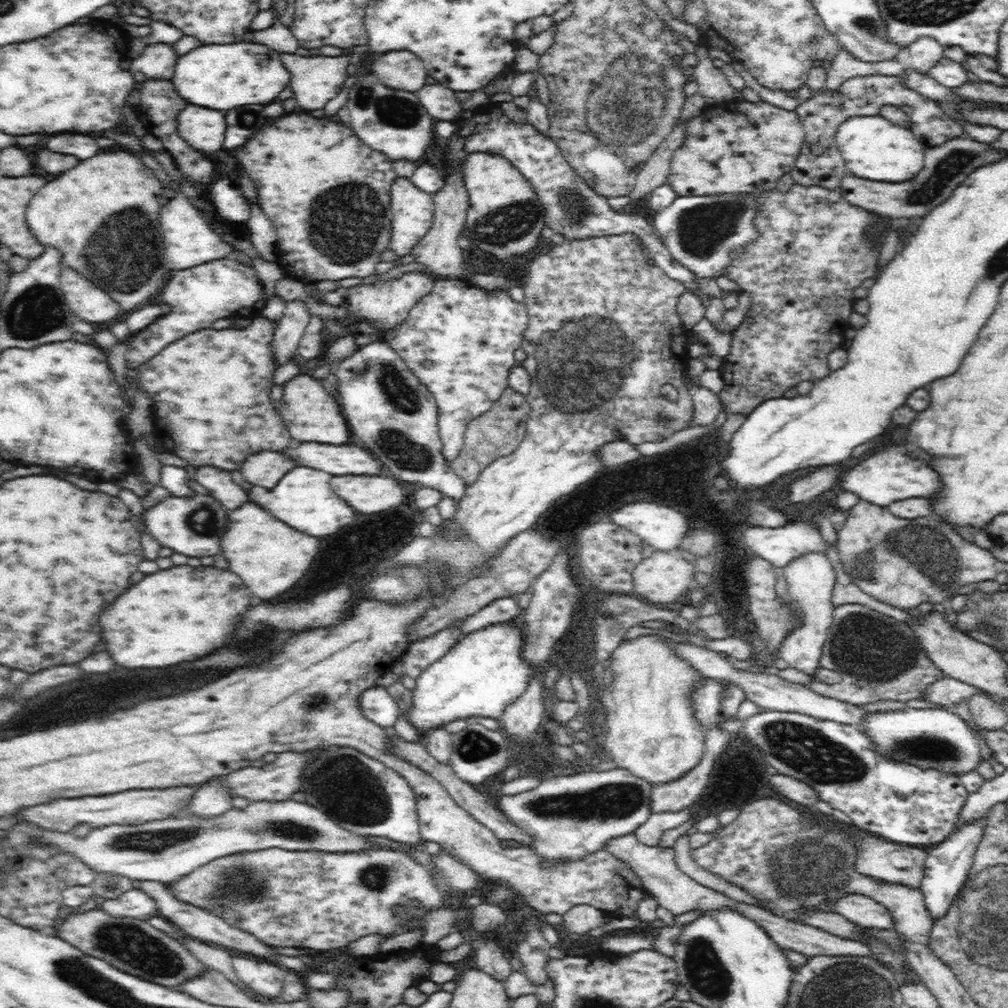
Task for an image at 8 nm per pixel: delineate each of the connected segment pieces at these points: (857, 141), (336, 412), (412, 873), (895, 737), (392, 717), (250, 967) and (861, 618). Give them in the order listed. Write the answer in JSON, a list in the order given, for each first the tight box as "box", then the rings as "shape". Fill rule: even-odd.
[{"box":[835,115,926,184],"shape":[[[881,115],[854,116],[841,123],[835,135],[835,144],[845,160],[847,172],[868,180],[896,184],[914,178],[925,166],[926,149],[911,129],[897,126]]]},{"box":[278,374,348,444],"shape":[[[299,374],[284,383],[284,396],[278,404],[278,412],[290,432],[292,438],[300,442],[320,442],[320,444],[346,444],[348,442],[348,426],[340,412],[342,408],[334,402],[334,397],[324,390],[319,380],[310,374]]]},{"box":[167,848,446,951],"shape":[[[273,848],[259,851],[252,851],[249,853],[237,853],[236,855],[230,855],[227,857],[217,858],[208,862],[205,866],[196,868],[194,872],[179,877],[174,882],[167,883],[167,890],[170,891],[172,896],[176,897],[180,902],[192,904],[197,908],[205,909],[206,911],[217,914],[220,918],[223,918],[230,926],[234,926],[253,934],[260,942],[267,944],[268,946],[295,946],[295,947],[307,947],[308,949],[314,948],[319,951],[338,950],[345,947],[350,942],[362,938],[362,936],[368,936],[368,934],[381,934],[382,936],[394,936],[397,934],[404,934],[409,930],[404,930],[404,924],[408,920],[419,920],[422,922],[422,918],[426,916],[426,906],[428,906],[428,912],[430,910],[438,910],[442,906],[446,906],[446,892],[442,891],[440,887],[436,887],[436,883],[428,870],[424,866],[420,865],[410,854],[406,854],[403,851],[395,851],[392,849],[372,849],[365,851],[320,851],[320,850],[284,850],[281,848]],[[412,900],[418,900],[420,906],[418,908],[412,908],[410,902]],[[394,906],[402,906],[406,908],[406,916],[396,916],[392,910]]]},{"box":[859,708,995,776],"shape":[[[926,708],[868,713],[859,726],[875,745],[877,752],[889,760],[906,762],[924,770],[933,769],[960,776],[978,768],[980,760],[995,762],[992,748],[983,732],[974,732],[953,709]]]},{"box":[358,685,401,729],"shape":[[[382,685],[363,689],[358,698],[361,713],[377,726],[390,729],[399,720],[401,708],[396,699]]]},{"box":[232,953,288,998],"shape":[[[236,953],[232,957],[234,972],[252,988],[253,992],[268,998],[279,998],[284,990],[284,978],[288,972],[268,960]]]},{"box":[807,604,945,706],"shape":[[[842,604],[834,608],[833,624],[827,631],[823,647],[820,667],[838,672],[841,681],[826,684],[814,679],[807,684],[807,688],[826,698],[856,706],[878,700],[907,702],[915,698],[923,699],[923,690],[945,676],[926,657],[912,629],[862,604]]]}]

